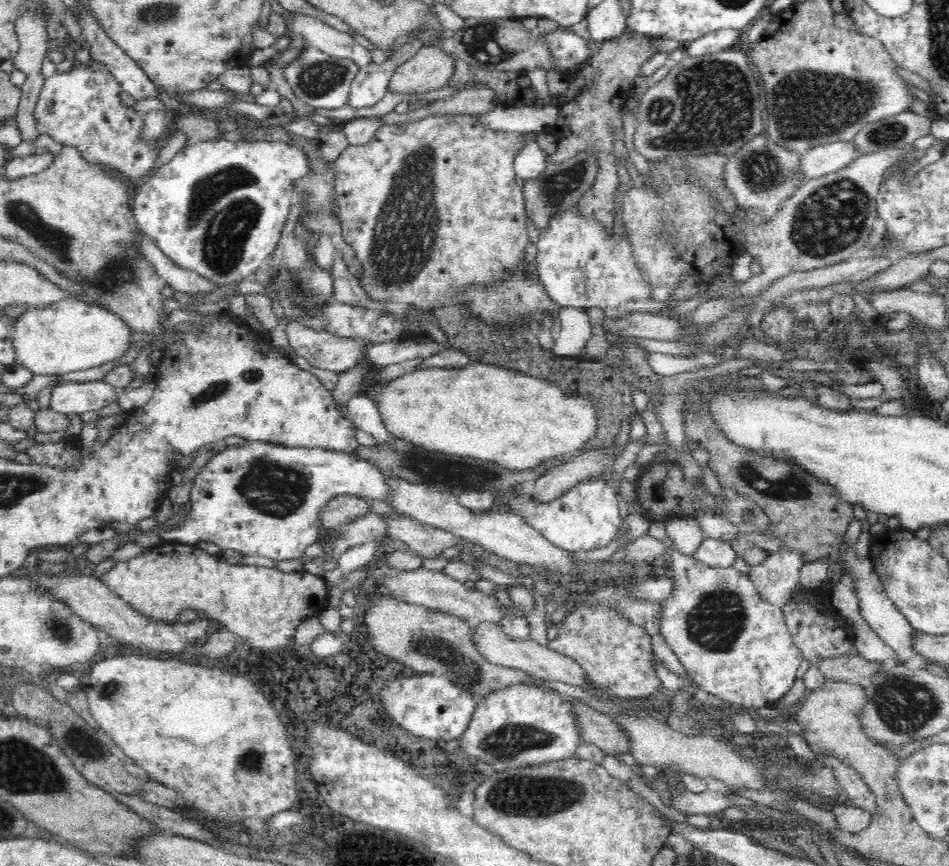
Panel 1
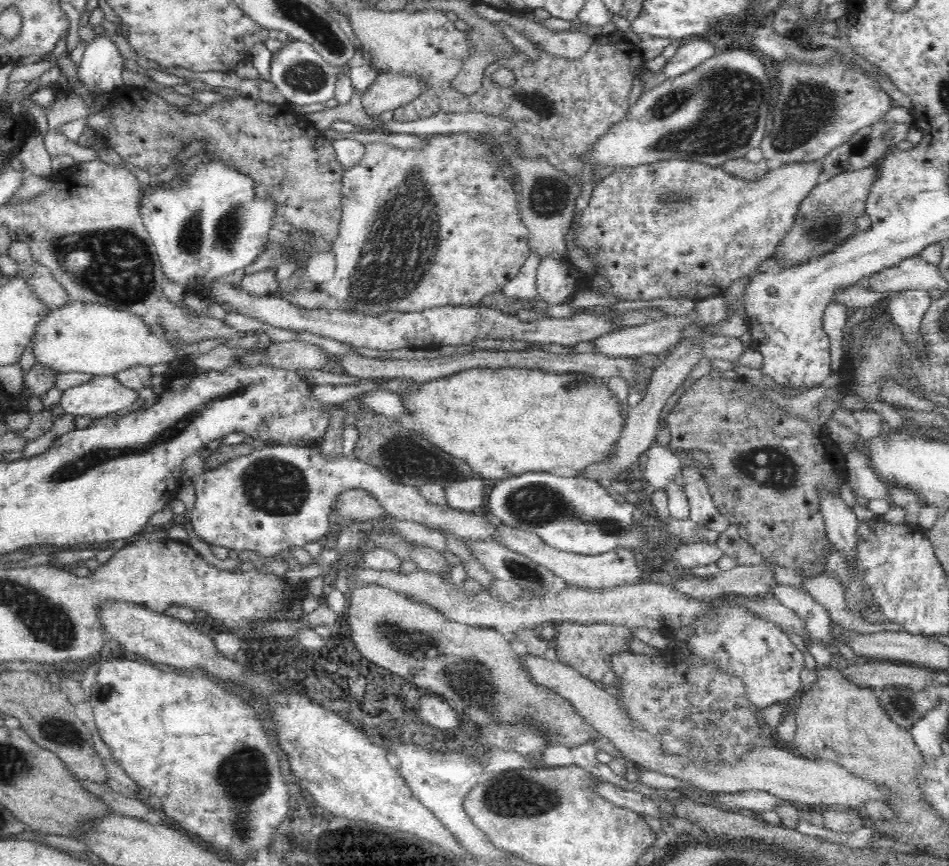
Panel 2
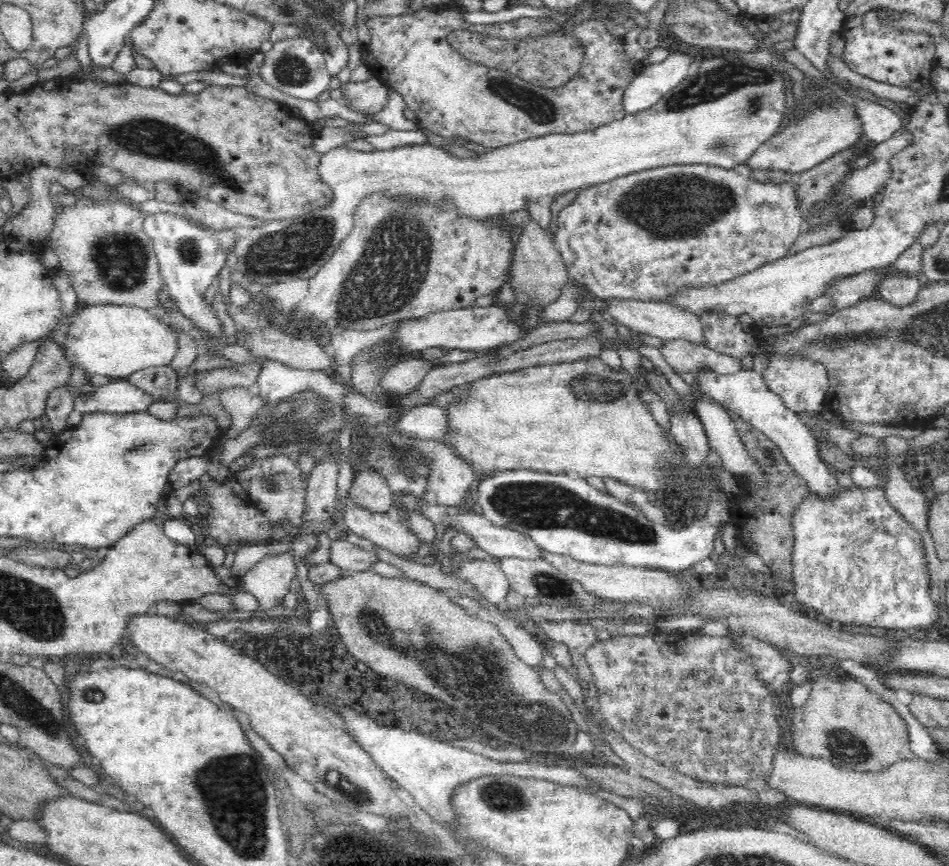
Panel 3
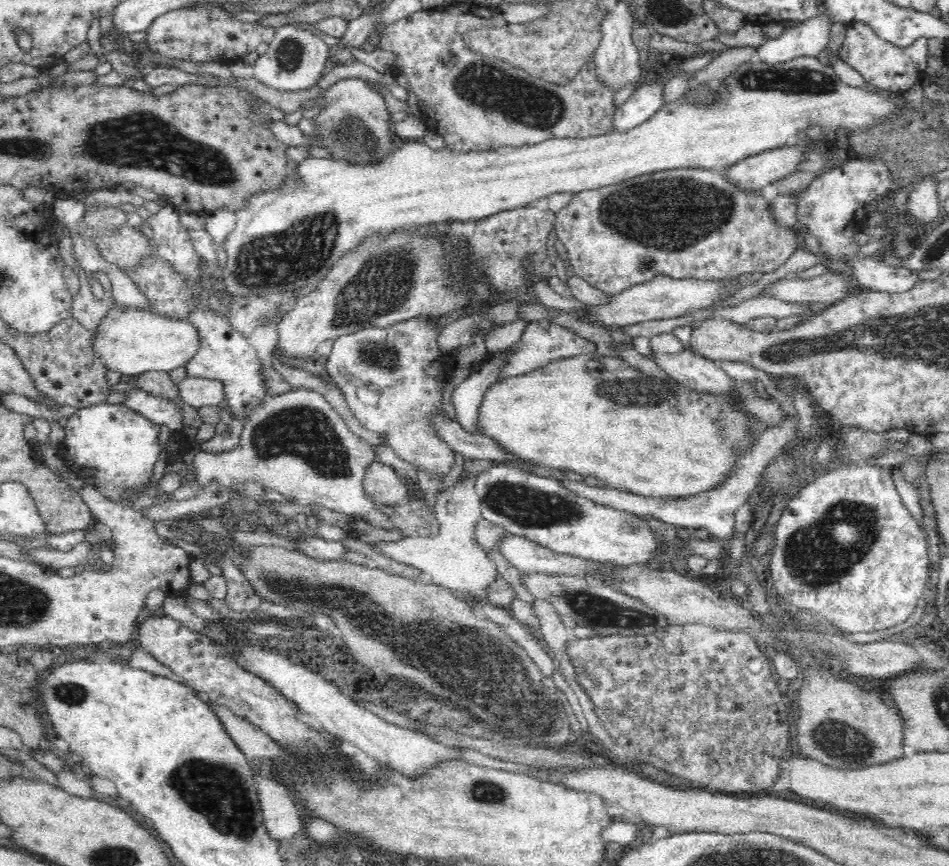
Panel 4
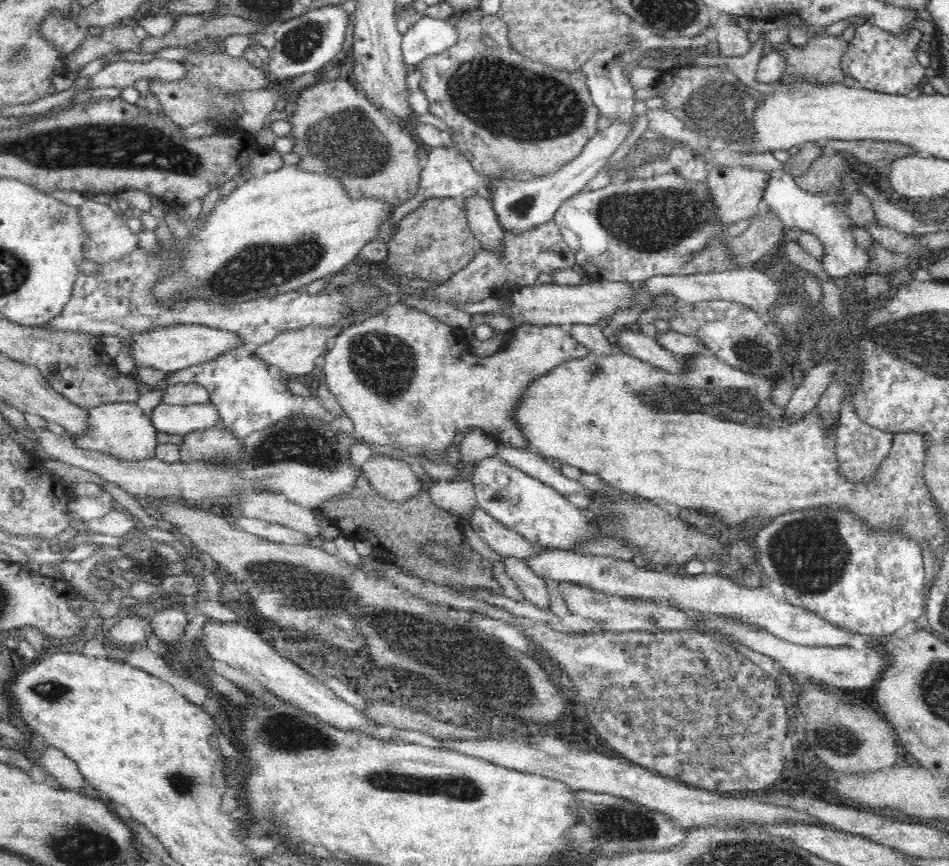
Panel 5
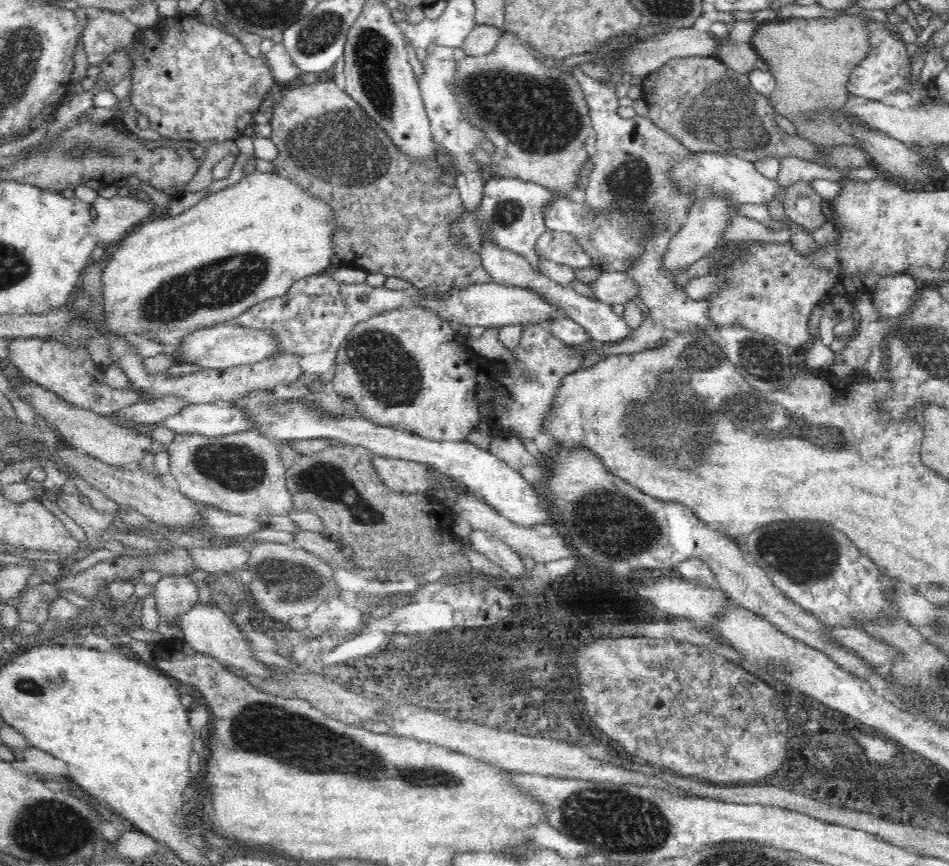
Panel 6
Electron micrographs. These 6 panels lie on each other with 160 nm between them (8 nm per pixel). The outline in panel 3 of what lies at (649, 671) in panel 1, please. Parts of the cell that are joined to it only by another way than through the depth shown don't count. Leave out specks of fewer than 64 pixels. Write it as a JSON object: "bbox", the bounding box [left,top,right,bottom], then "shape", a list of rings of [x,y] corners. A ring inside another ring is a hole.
{"bbox":[528,619,598,687],"shape":[[[540,619],[538,622],[531,622],[531,620],[528,622],[531,623],[533,631],[542,630],[550,639],[562,642],[568,647],[580,681],[590,687],[594,678],[592,677],[592,670],[588,667],[588,661],[586,661],[586,651],[589,646],[592,646],[592,643],[598,640],[596,628],[592,625],[584,625],[569,620]]]}

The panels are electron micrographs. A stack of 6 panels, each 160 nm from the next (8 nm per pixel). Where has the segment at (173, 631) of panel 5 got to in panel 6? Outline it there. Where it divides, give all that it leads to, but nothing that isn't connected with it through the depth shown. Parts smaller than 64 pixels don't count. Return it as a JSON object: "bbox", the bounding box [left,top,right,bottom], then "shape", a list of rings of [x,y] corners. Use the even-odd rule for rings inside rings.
{"bbox":[154,575,198,622],"shape":[[[162,575],[154,585],[160,620],[174,622],[178,615],[184,614],[198,603],[198,584],[190,575]]]}

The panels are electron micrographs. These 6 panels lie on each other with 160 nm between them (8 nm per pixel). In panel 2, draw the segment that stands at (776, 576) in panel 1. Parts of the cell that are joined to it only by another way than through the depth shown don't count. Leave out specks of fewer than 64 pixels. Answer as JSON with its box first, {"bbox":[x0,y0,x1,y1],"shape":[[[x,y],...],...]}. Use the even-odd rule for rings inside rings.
{"bbox":[672,561,777,601],"shape":[[[765,561],[766,564],[761,565],[736,565],[734,568],[726,571],[721,569],[711,579],[700,579],[700,577],[692,576],[690,580],[681,579],[677,583],[672,584],[672,587],[680,593],[684,593],[686,597],[699,601],[714,601],[728,593],[741,595],[744,597],[764,597],[772,598],[773,588],[777,585],[773,575],[773,565]]]}

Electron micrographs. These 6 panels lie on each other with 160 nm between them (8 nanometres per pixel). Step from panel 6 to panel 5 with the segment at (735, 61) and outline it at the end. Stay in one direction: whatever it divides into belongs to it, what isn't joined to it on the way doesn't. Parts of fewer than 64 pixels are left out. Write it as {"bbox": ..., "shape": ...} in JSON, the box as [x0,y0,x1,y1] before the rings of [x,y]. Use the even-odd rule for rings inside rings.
{"bbox":[714,12,752,58],"shape":[[[722,12],[714,24],[717,32],[719,55],[728,56],[728,58],[748,54],[752,46],[750,40],[746,37],[747,32],[736,25],[736,21],[732,19],[733,17],[732,14]]]}

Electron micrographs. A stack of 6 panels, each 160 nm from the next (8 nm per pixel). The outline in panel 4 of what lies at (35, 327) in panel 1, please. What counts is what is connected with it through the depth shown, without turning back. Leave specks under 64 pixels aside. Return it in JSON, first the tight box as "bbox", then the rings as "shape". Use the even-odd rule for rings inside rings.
{"bbox":[92,307,200,376],"shape":[[[112,307],[94,332],[92,349],[106,369],[128,376],[163,370],[172,372],[194,358],[200,348],[200,333],[187,320],[173,320],[136,307]]]}

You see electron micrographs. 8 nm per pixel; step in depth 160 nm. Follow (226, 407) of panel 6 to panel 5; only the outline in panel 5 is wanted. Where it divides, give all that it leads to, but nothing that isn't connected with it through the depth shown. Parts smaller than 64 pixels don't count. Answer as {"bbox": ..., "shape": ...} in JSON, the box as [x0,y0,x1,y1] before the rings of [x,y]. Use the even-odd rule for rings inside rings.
{"bbox":[150,403,221,436],"shape":[[[160,403],[151,412],[150,420],[158,432],[184,436],[198,430],[220,426],[221,416],[216,405],[192,403],[189,405]]]}

